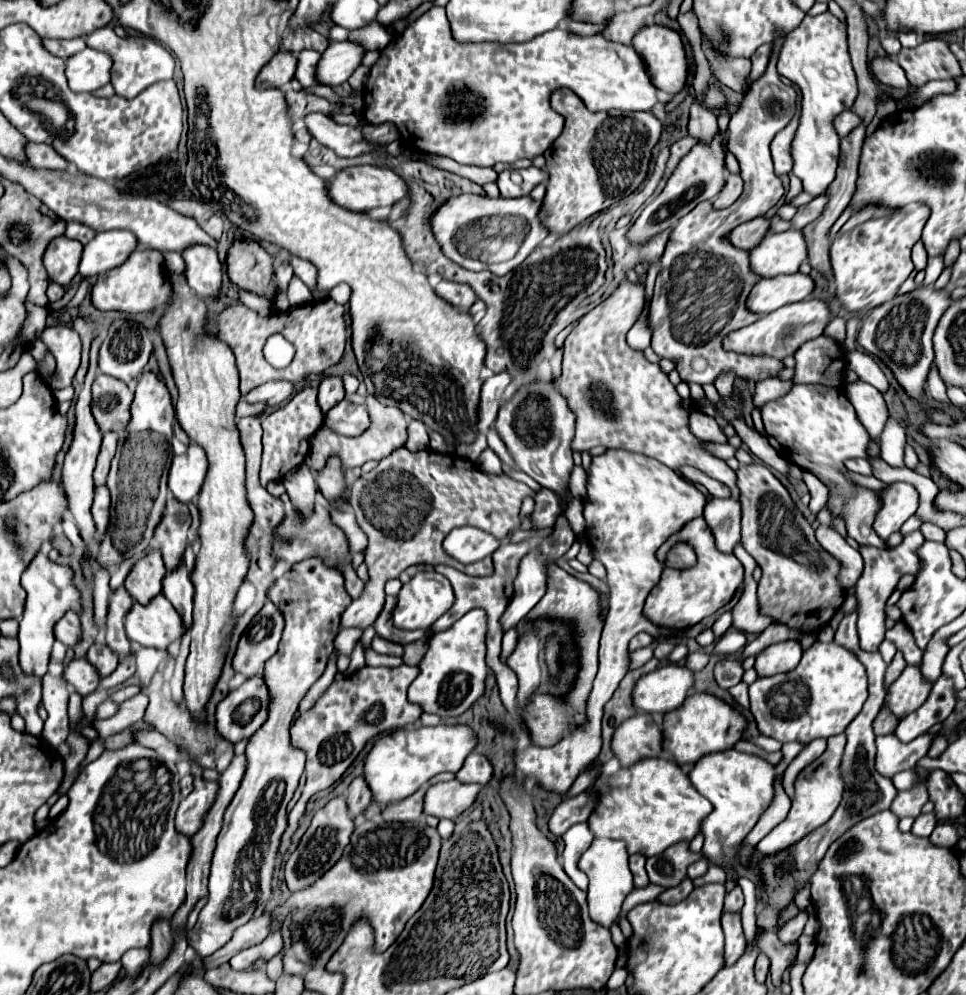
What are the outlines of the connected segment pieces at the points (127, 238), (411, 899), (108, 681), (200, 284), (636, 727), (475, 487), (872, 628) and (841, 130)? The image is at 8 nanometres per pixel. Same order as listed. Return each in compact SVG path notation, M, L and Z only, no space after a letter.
M110 230L100 232L84 246L82 260L78 266L78 274L82 278L104 274L116 266L120 266L132 250L136 250L138 240L128 230Z
M362 822L352 832L350 844L334 868L322 874L310 888L294 892L282 906L236 928L228 944L212 956L202 958L204 970L226 964L238 952L260 944L270 934L272 924L278 922L278 928L282 928L288 916L292 916L290 950L298 960L304 960L310 966L326 964L344 942L350 926L358 920L366 920L374 928L374 952L384 952L432 890L438 852L440 836L436 828L430 828L424 822Z
M132 652L130 656L120 658L118 668L116 668L110 676L102 678L102 680L100 680L100 686L102 686L102 688L116 688L116 686L124 684L134 672L136 672L136 666L134 666L134 652Z
M192 246L182 252L186 262L186 278L188 286L200 298L218 298L218 290L222 286L222 264L212 248Z
M636 714L614 730L610 746L620 766L626 768L642 758L662 754L662 730L652 722L650 714Z
M404 446L394 450L372 472L362 474L348 490L358 524L368 534L366 564L370 580L362 596L344 610L342 626L358 626L364 630L374 624L384 606L384 584L398 578L412 564L450 564L470 576L490 574L492 560L462 564L444 552L442 540L456 526L476 526L504 540L520 526L520 506L530 494L532 490L526 484L520 484L506 472L482 472L474 462L458 458L458 454L440 454L430 448L410 452Z
M920 530L904 536L902 544L898 544L892 550L878 550L870 546L860 546L860 554L864 558L864 572L856 584L856 598L858 598L858 636L860 636L860 648L866 652L878 652L878 646L884 640L886 634L886 600L894 592L898 580L904 574L916 576L920 572L920 556L918 548L924 544L924 536Z
M842 112L842 114L838 114L836 118L834 118L834 130L838 132L838 136L840 138L844 138L850 130L854 130L856 126L860 124L860 118L854 114L854 112Z

